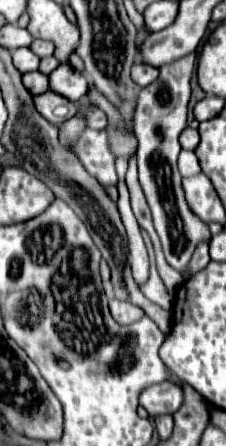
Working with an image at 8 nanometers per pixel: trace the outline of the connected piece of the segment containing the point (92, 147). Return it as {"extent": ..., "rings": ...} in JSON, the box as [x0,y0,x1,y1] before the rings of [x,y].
{"extent":[72,129,118,187],"rings":[[[84,129],[84,133],[72,143],[72,151],[78,155],[90,175],[94,175],[104,187],[116,185],[118,177],[114,171],[114,157],[108,151],[106,131]]]}

